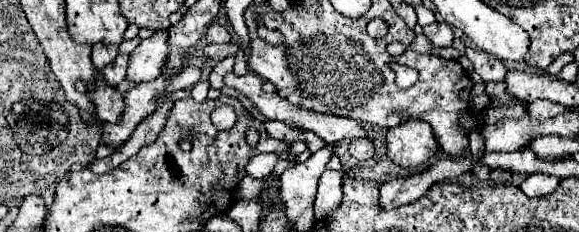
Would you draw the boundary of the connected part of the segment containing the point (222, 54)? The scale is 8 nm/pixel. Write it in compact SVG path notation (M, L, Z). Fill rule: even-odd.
M225 43L225 45L205 45L205 55L211 61L223 61L231 55L237 55L239 45L237 43Z

